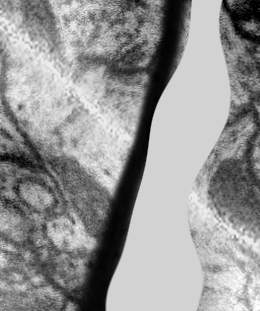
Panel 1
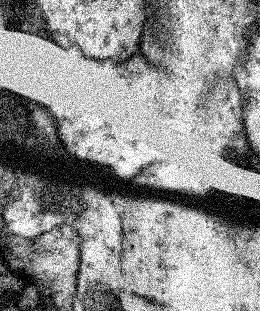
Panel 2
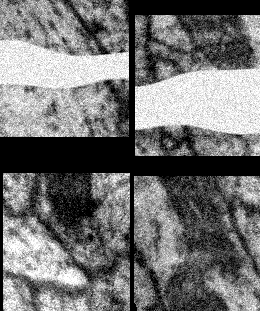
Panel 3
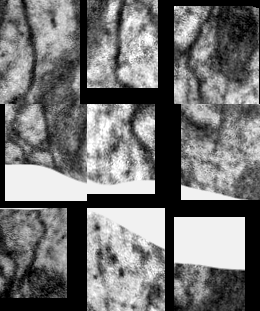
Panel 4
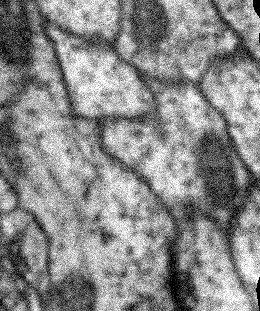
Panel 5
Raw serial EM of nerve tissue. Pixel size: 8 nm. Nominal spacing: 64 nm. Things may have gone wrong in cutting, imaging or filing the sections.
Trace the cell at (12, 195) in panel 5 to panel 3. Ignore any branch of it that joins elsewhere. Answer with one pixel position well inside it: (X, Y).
(165, 26)

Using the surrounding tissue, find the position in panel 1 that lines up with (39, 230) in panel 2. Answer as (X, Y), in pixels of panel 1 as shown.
(85, 251)

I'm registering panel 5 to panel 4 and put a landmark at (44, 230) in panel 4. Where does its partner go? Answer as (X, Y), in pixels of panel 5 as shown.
(48, 242)

